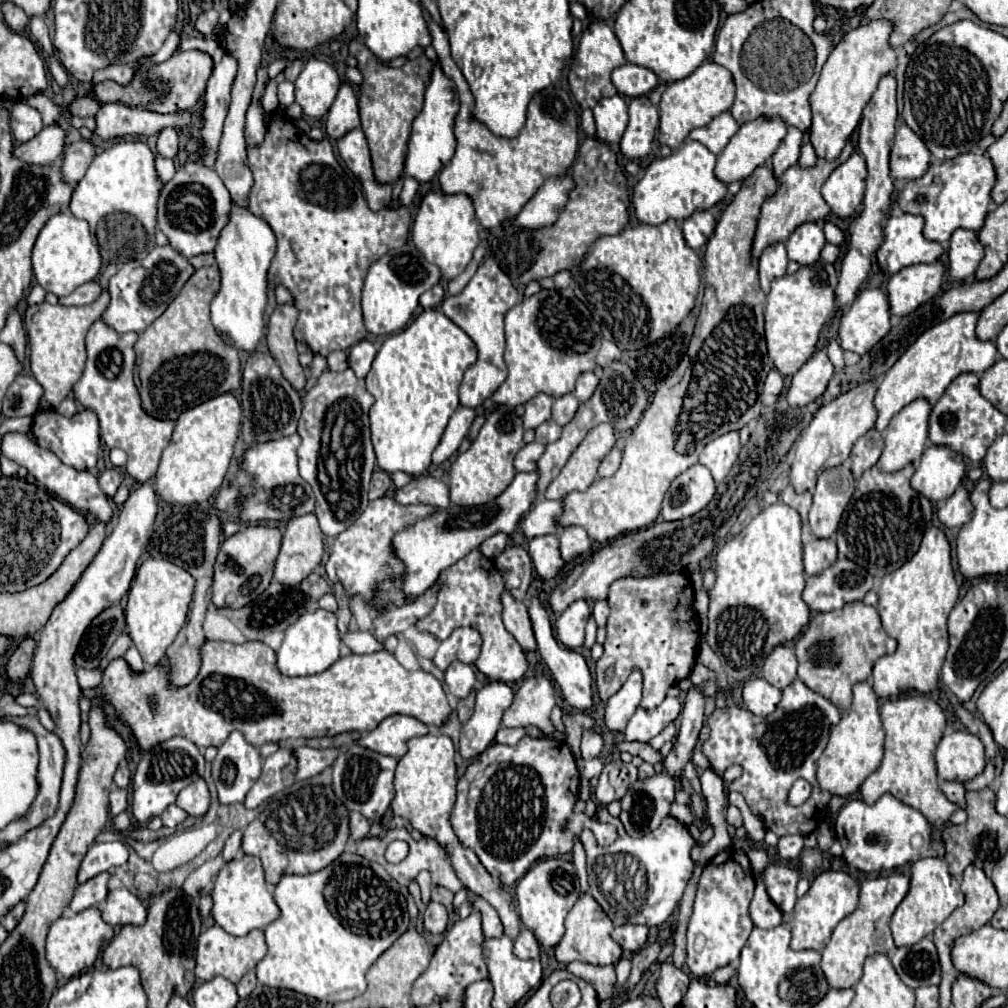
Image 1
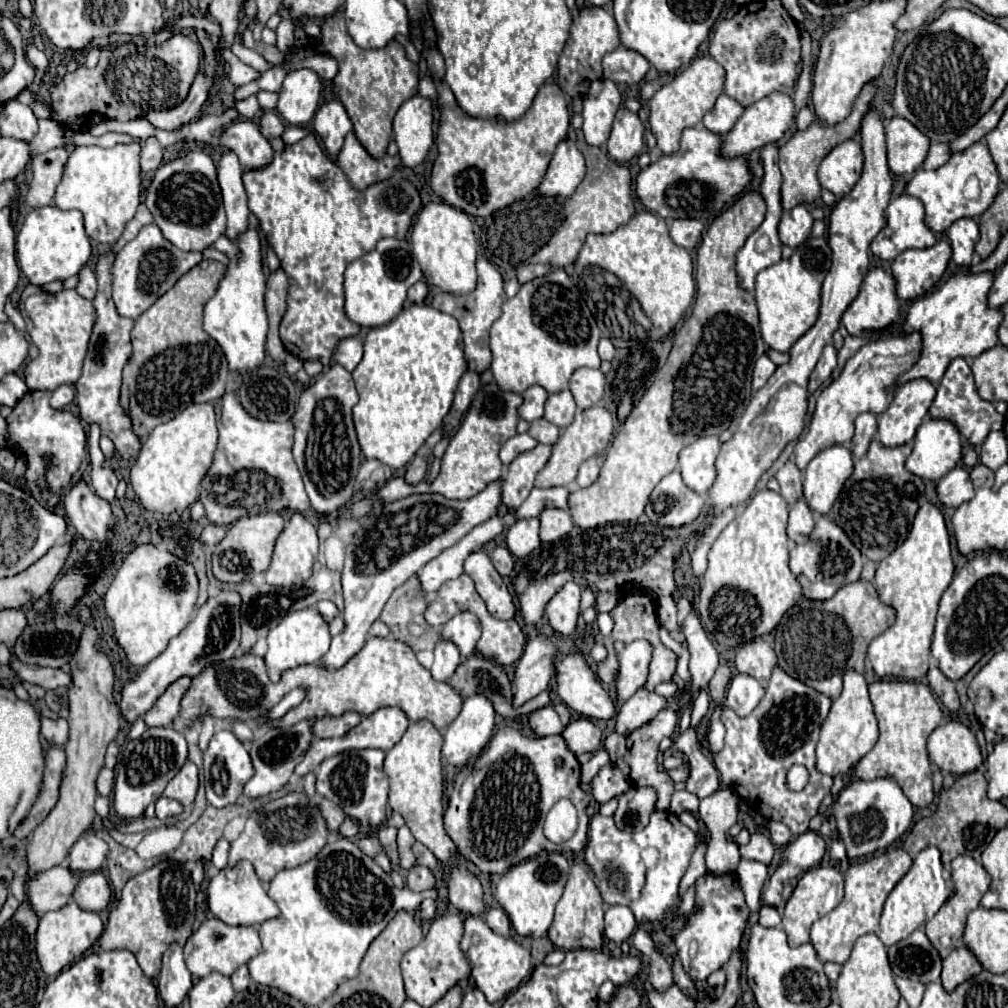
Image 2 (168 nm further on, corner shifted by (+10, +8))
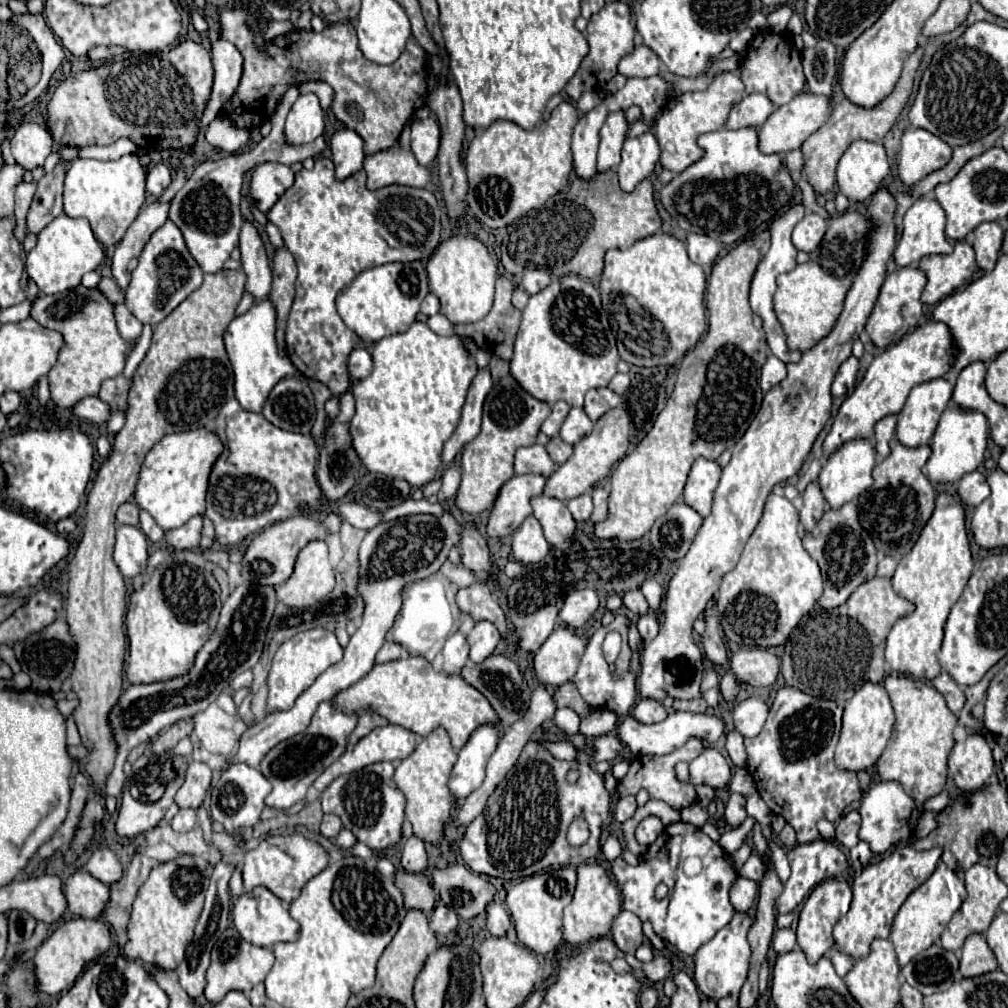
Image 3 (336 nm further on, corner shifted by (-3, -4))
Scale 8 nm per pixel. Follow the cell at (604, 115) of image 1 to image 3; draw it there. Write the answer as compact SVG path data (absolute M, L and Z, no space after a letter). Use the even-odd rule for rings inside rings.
M617 111L615 115L609 115L603 125L603 131L601 131L601 143L599 143L599 153L597 153L597 171L599 173L609 171L619 165L625 133L627 133L625 113Z

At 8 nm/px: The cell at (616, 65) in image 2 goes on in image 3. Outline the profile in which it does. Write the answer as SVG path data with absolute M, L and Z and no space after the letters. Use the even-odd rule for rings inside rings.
M639 45L633 53L619 61L619 73L625 77L651 77L659 73L659 57L647 47Z

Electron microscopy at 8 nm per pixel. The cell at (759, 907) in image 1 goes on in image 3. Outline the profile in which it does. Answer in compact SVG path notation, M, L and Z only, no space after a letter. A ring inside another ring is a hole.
M777 929L771 945L777 953L789 953L795 947L795 943L797 943L797 939L795 939L795 933L791 929Z

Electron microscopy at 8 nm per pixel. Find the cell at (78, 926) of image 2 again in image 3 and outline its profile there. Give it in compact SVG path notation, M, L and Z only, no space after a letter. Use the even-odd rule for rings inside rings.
M71 919L67 923L63 923L61 927L57 927L53 931L53 935L37 949L35 957L33 957L33 965L35 965L35 977L37 977L37 991L45 993L45 995L57 995L63 989L69 989L75 979L79 977L79 973L83 973L83 969L97 959L101 953L105 953L111 945L111 933L107 923L99 921L99 919Z

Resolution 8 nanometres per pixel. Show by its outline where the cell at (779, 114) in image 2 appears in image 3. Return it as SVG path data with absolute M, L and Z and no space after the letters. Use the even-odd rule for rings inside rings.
M803 91L795 95L789 103L777 107L769 115L767 123L763 123L759 129L759 149L763 153L789 153L793 149L799 149L811 133L815 133L819 127L825 125L831 113L831 101L833 97L829 95L815 95L815 93Z

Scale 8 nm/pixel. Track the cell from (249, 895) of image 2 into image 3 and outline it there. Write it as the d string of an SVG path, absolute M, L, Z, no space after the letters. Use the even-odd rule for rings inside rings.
M255 887L251 893L243 893L235 905L233 905L233 927L239 931L239 935L259 947L273 947L281 941L295 941L299 937L299 923L289 915L289 909L285 903L275 897L265 887Z

